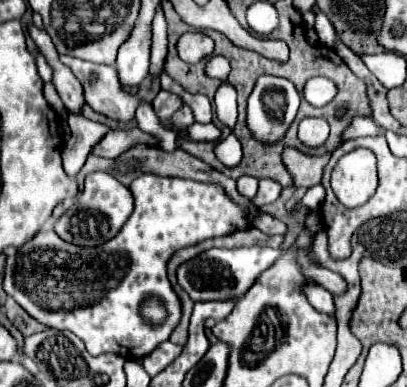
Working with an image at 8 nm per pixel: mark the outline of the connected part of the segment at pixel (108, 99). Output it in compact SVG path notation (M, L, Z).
M61 55L61 63L67 65L73 71L73 75L81 81L87 105L113 119L121 121L133 119L133 113L141 99L123 91L115 67L97 65L67 55Z

